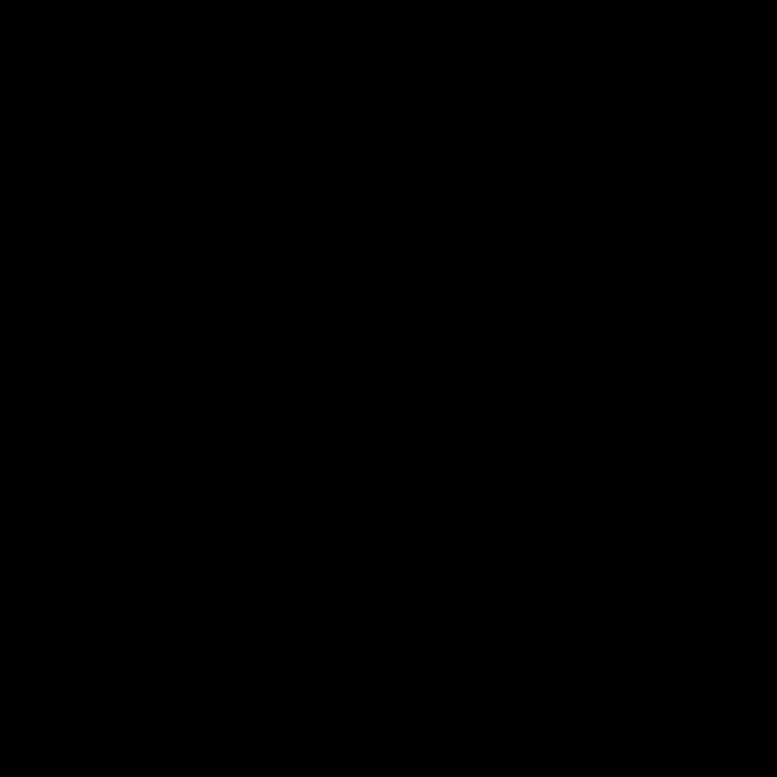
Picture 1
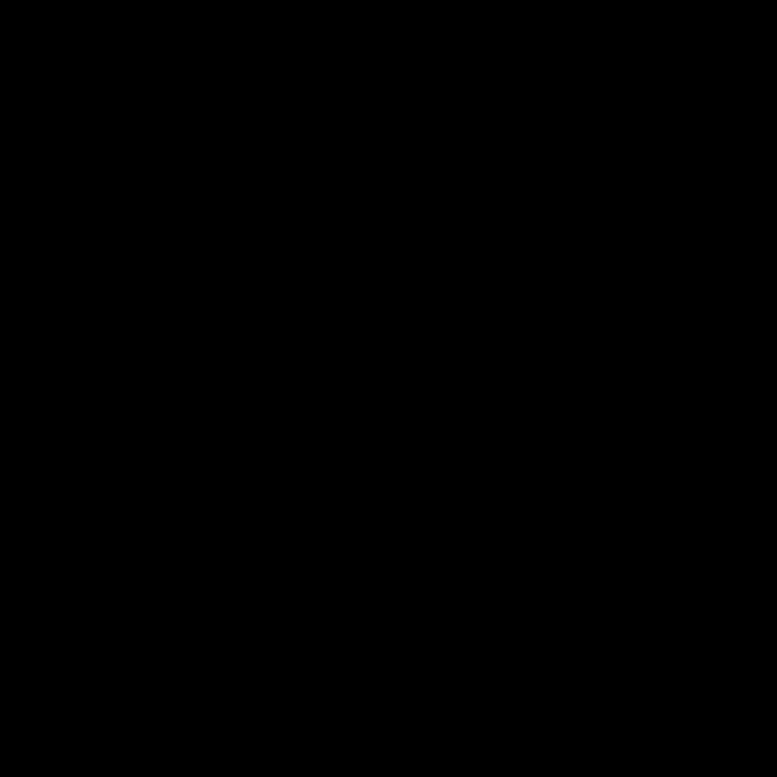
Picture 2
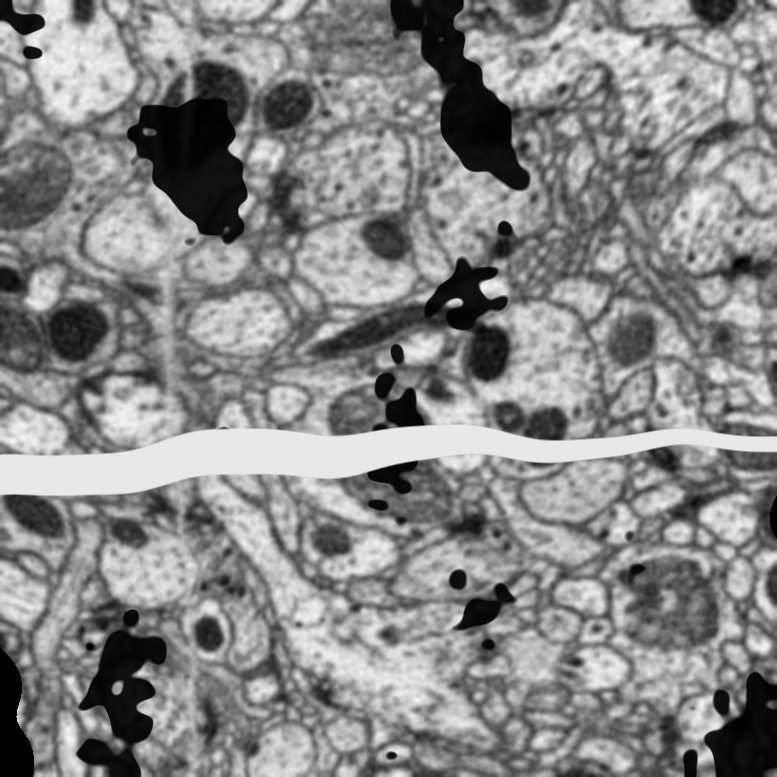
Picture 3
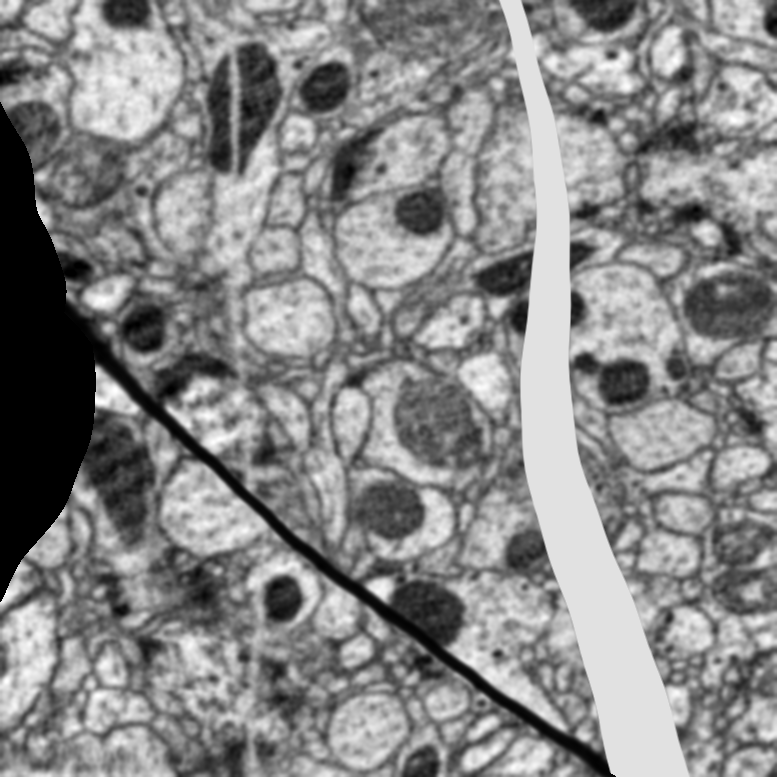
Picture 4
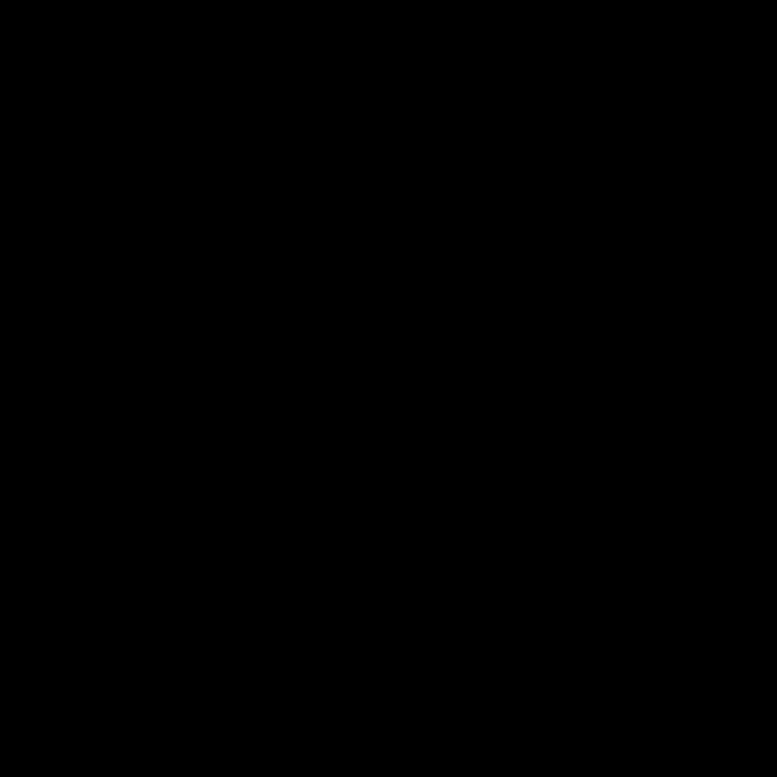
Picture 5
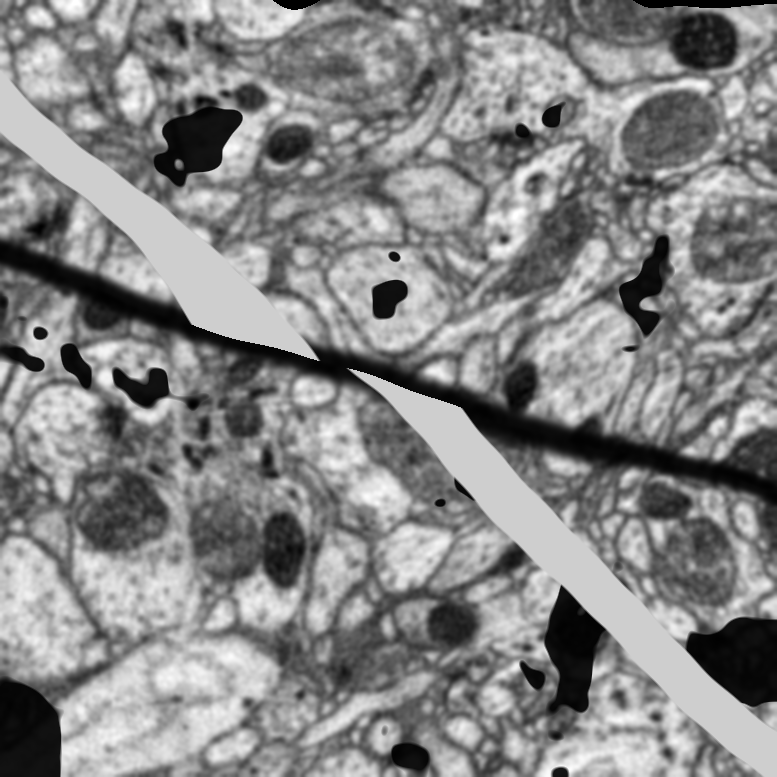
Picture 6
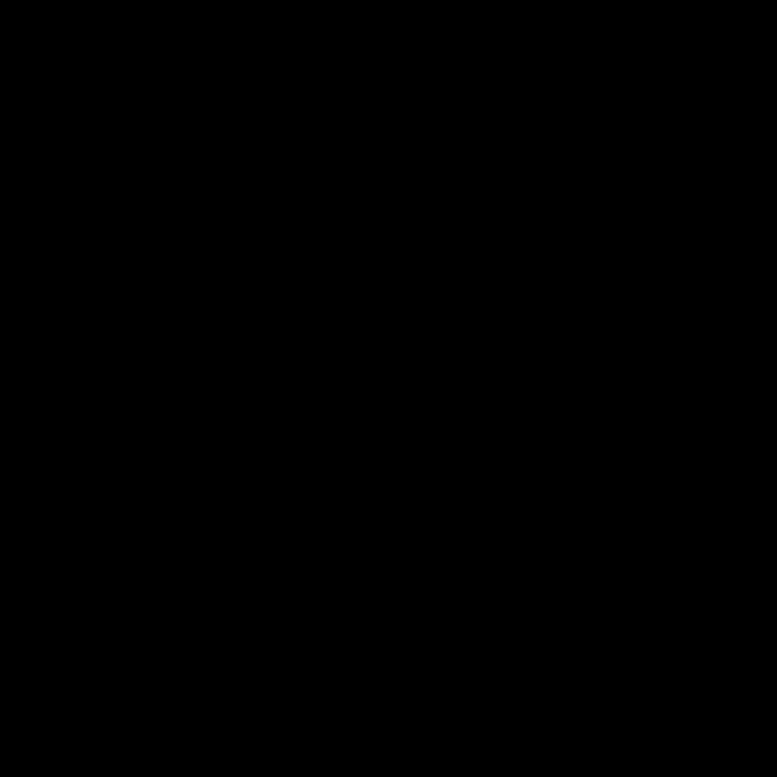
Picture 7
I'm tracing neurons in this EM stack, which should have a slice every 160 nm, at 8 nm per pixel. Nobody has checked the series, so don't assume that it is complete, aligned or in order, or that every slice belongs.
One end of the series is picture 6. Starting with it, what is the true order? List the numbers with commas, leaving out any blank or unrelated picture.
6, 3, 4

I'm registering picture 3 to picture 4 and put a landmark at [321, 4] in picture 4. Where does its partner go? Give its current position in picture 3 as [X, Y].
[279, 18]

